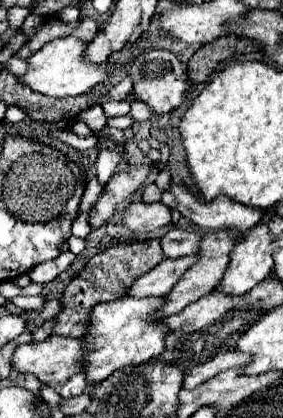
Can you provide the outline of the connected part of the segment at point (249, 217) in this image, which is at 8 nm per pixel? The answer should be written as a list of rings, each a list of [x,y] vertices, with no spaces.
[[[170,184],[170,190],[164,192],[164,204],[174,206],[184,218],[202,226],[202,228],[232,228],[238,234],[246,234],[252,230],[264,216],[262,210],[238,204],[230,198],[214,198],[212,202],[200,202],[198,196],[190,194],[186,186]]]

